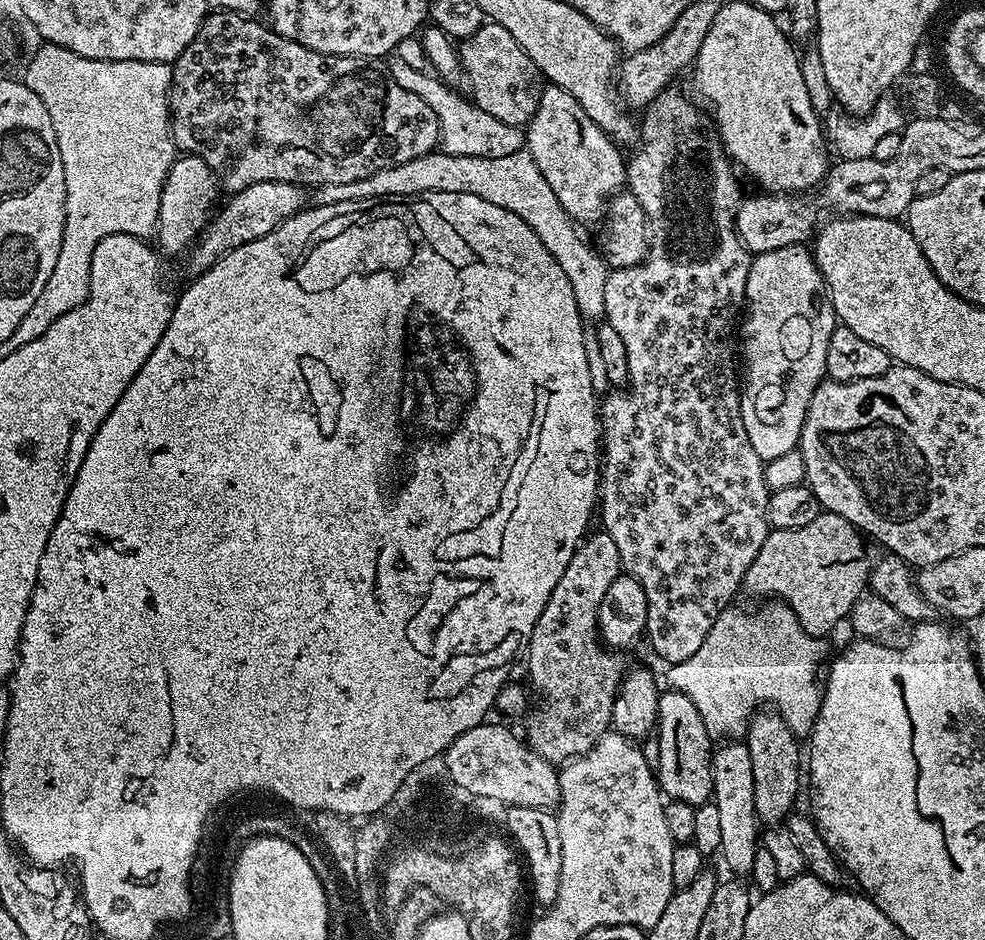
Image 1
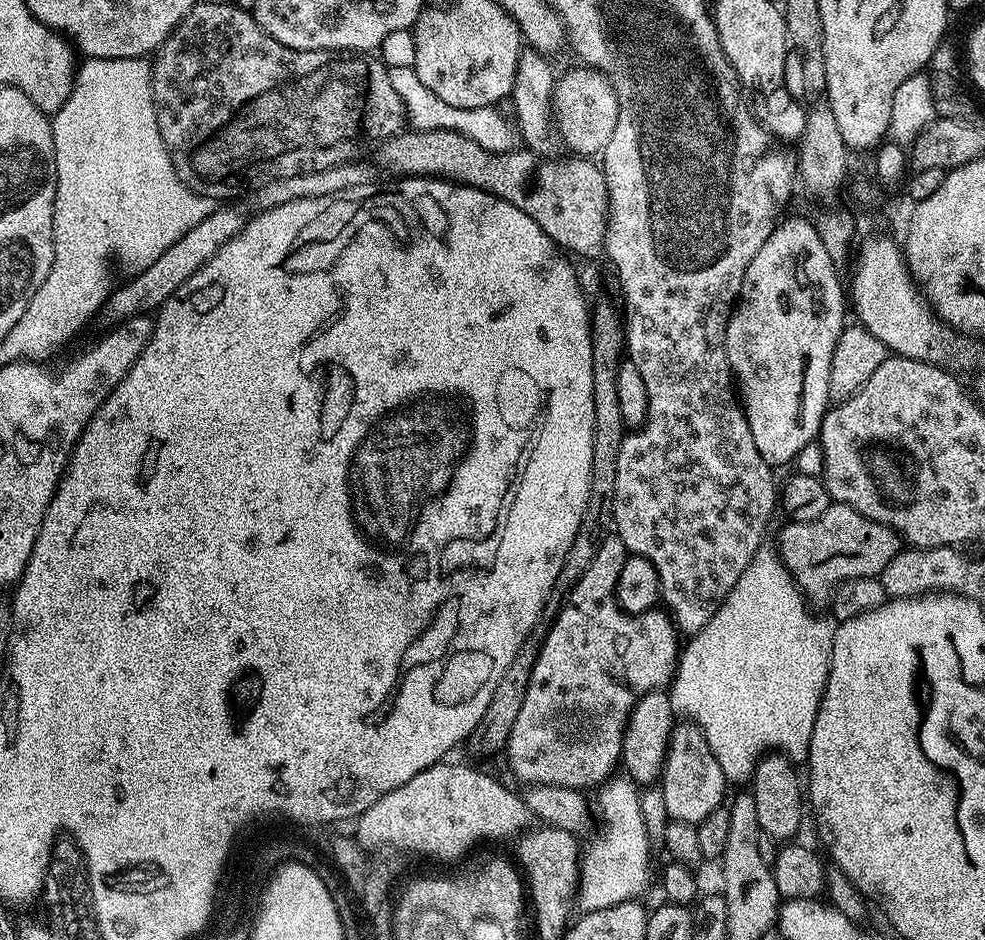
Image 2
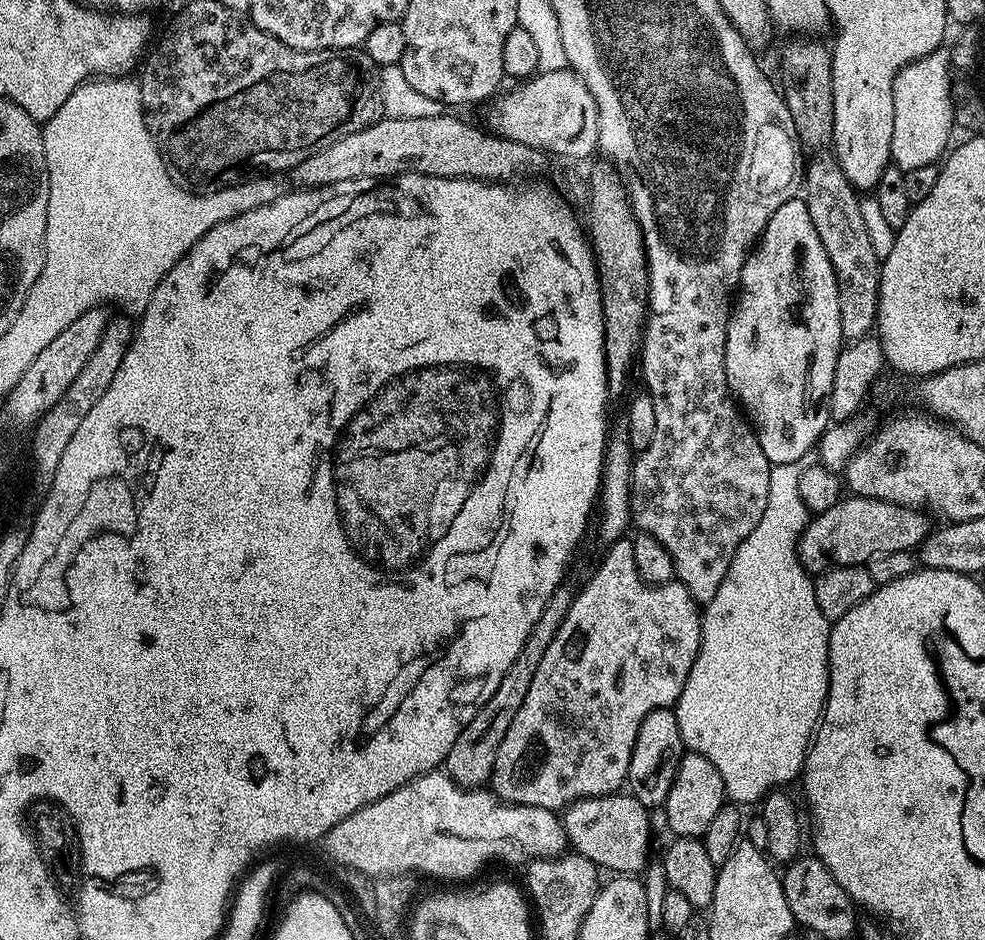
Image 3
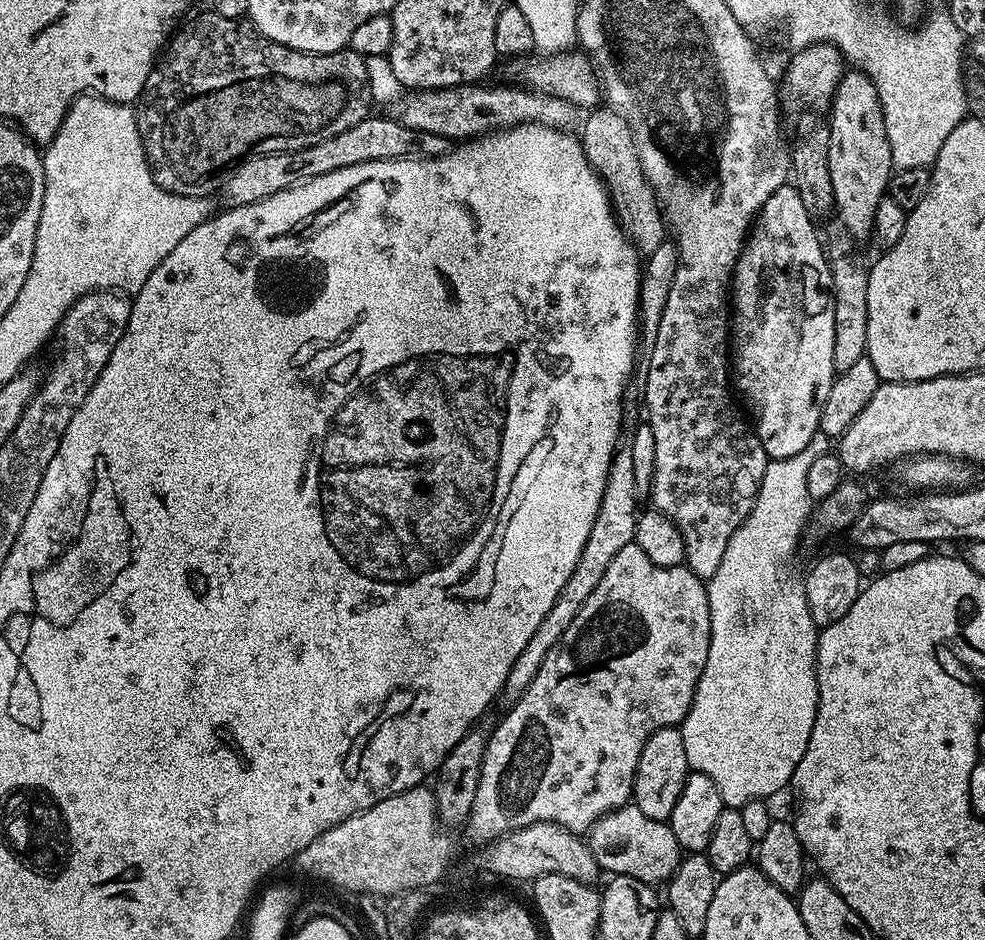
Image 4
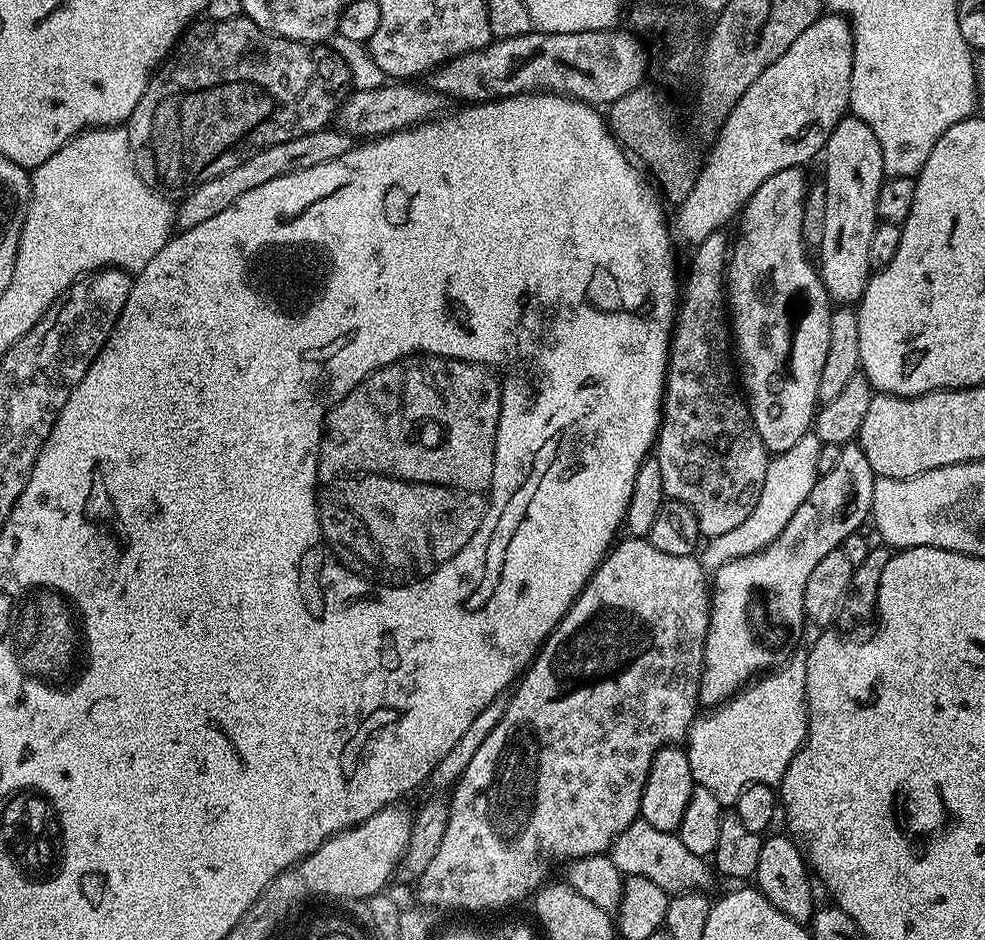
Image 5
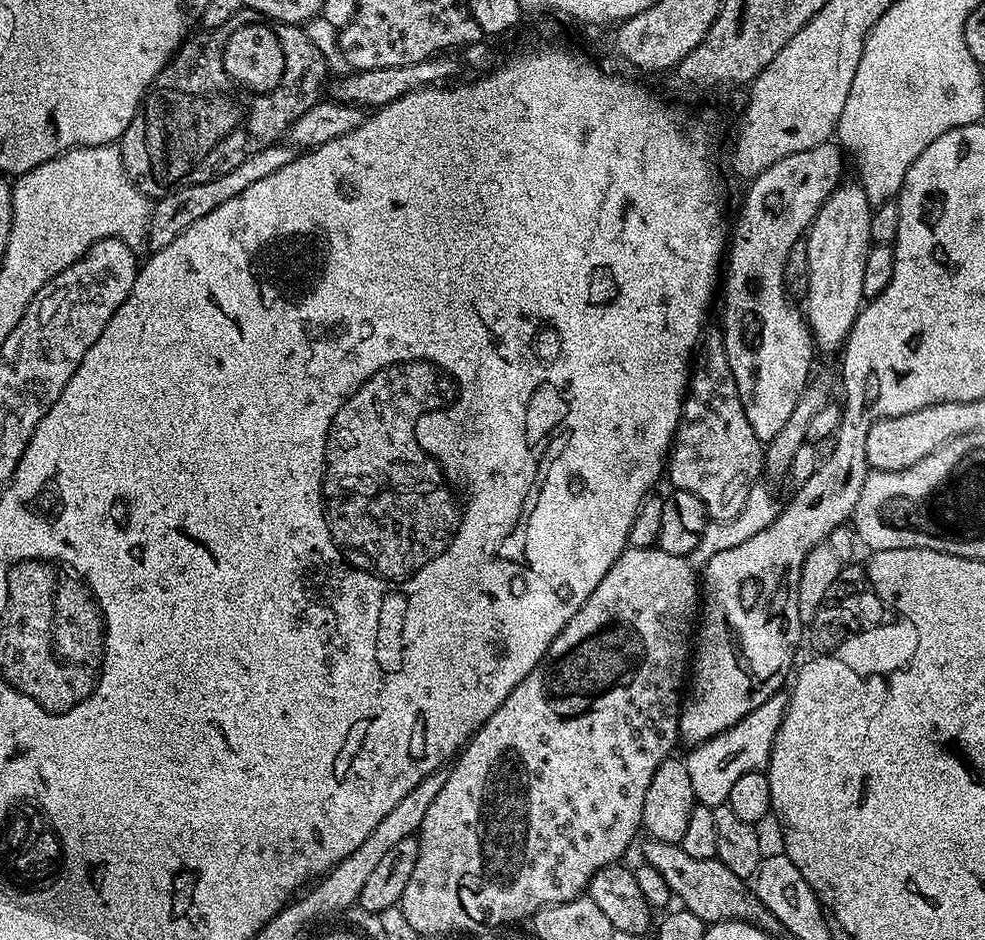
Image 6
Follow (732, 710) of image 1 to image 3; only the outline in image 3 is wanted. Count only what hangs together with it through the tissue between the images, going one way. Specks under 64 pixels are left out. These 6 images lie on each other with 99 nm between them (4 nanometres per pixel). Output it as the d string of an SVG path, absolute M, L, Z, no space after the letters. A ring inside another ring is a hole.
M811 450L804 453L797 461L773 464L770 470L770 494L766 497L766 510L762 510L758 526L754 526L754 530L750 530L749 536L738 546L730 562L730 570L726 570L726 578L722 578L718 586L718 594L714 594L714 598L703 609L700 621L700 653L690 670L690 678L686 678L686 686L674 705L678 730L682 734L685 749L702 754L702 758L707 758L714 765L714 770L722 774L725 797L740 806L759 805L768 793L783 789L788 786L784 784L790 783L795 776L797 779L803 773L804 760L808 757L814 733L824 714L824 704L828 700L828 643L832 629L826 614L818 610L813 577L802 566L800 556L796 553L796 544L810 519L810 513L806 510L806 506L802 506L802 498L798 495L798 478L807 464L817 463L817 460L817 453Z

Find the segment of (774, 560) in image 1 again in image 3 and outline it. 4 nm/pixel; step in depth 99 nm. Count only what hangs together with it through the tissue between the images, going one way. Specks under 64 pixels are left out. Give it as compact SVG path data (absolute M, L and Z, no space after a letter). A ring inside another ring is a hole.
M848 494L837 504L830 506L830 510L817 512L809 519L796 544L796 553L800 556L802 566L810 574L855 564L864 566L870 558L874 558L874 554L916 550L933 528L929 513L919 508L907 508L894 502Z

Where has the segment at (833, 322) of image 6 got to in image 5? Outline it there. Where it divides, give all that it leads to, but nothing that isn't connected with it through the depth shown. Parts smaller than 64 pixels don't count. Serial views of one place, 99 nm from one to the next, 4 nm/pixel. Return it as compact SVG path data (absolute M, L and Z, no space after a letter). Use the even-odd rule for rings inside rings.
M848 114L838 122L838 126L834 126L822 153L823 160L826 231L818 250L818 271L829 297L841 305L852 306L863 297L864 289L868 287L870 238L874 238L878 223L878 190L886 179L882 146L878 146L878 138L874 138L874 130L870 130L866 122Z

